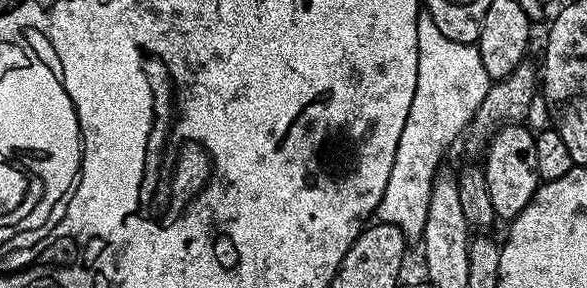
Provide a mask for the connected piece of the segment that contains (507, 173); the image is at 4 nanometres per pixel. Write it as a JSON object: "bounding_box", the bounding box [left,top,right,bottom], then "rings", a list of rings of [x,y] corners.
{"bounding_box":[481,123,539,220],"rings":[[[509,123],[495,132],[485,147],[487,160],[481,163],[485,173],[485,181],[489,181],[489,198],[493,201],[493,209],[500,220],[516,219],[529,205],[533,193],[539,187],[539,147],[535,144],[535,135],[523,123]]]}

